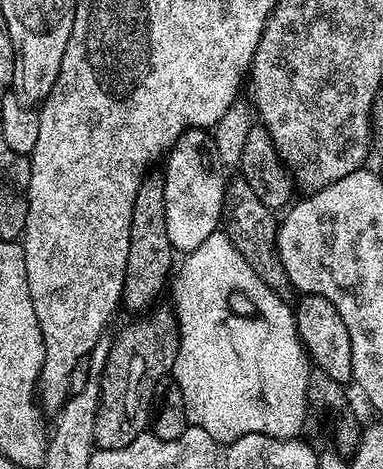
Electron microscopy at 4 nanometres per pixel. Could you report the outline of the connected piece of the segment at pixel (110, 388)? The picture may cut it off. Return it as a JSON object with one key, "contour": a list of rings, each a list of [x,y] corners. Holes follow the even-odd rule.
{"contour":[[[168,307],[160,308],[153,308],[144,315],[149,317],[144,317],[141,321],[126,326],[120,334],[115,334],[100,380],[97,446],[112,447],[117,442],[120,445],[134,443],[134,439],[138,439],[149,428],[154,387],[158,387],[161,379],[171,374],[180,346],[180,329],[176,325],[175,312]],[[116,425],[120,425],[120,433],[116,430]]]}

